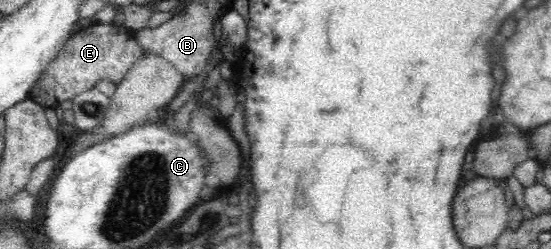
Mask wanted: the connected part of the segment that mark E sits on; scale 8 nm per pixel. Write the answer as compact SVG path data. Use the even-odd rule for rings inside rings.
M91 23L68 39L57 57L48 63L27 98L39 102L44 109L51 109L57 108L67 99L81 95L85 89L97 87L97 81L110 79L119 86L130 65L140 56L141 49L128 25Z

